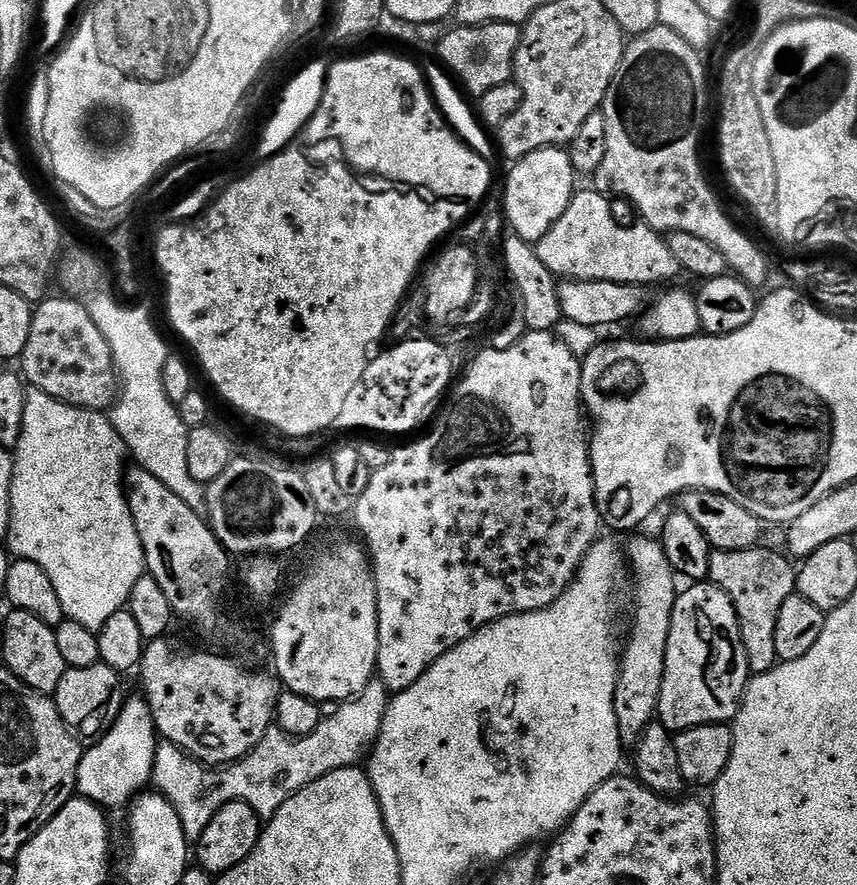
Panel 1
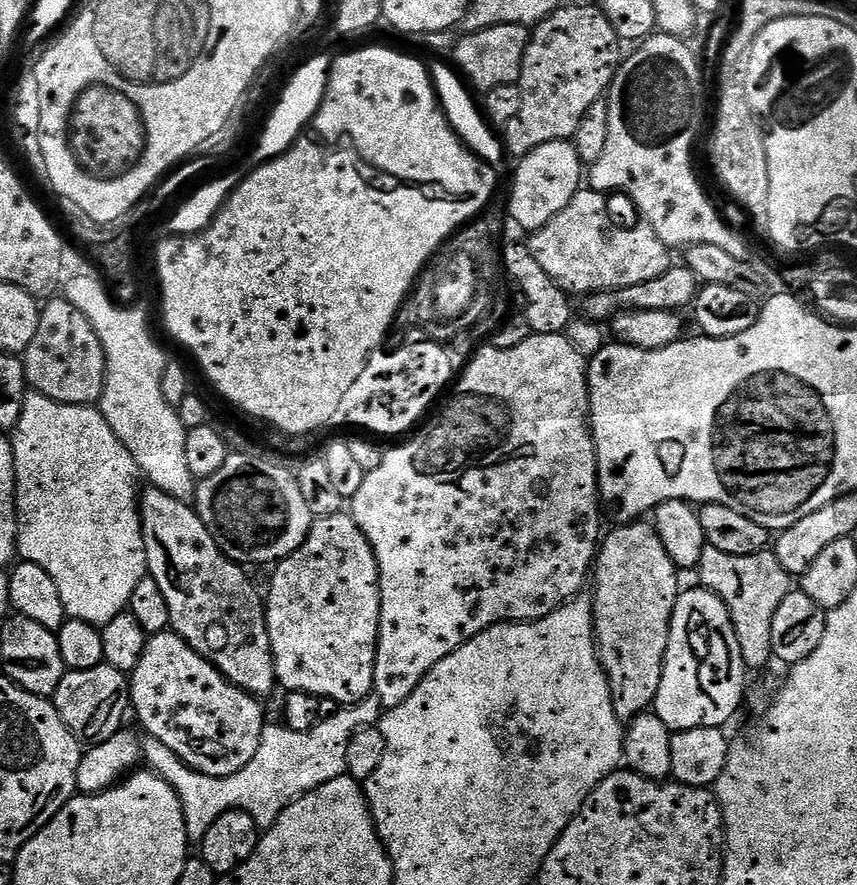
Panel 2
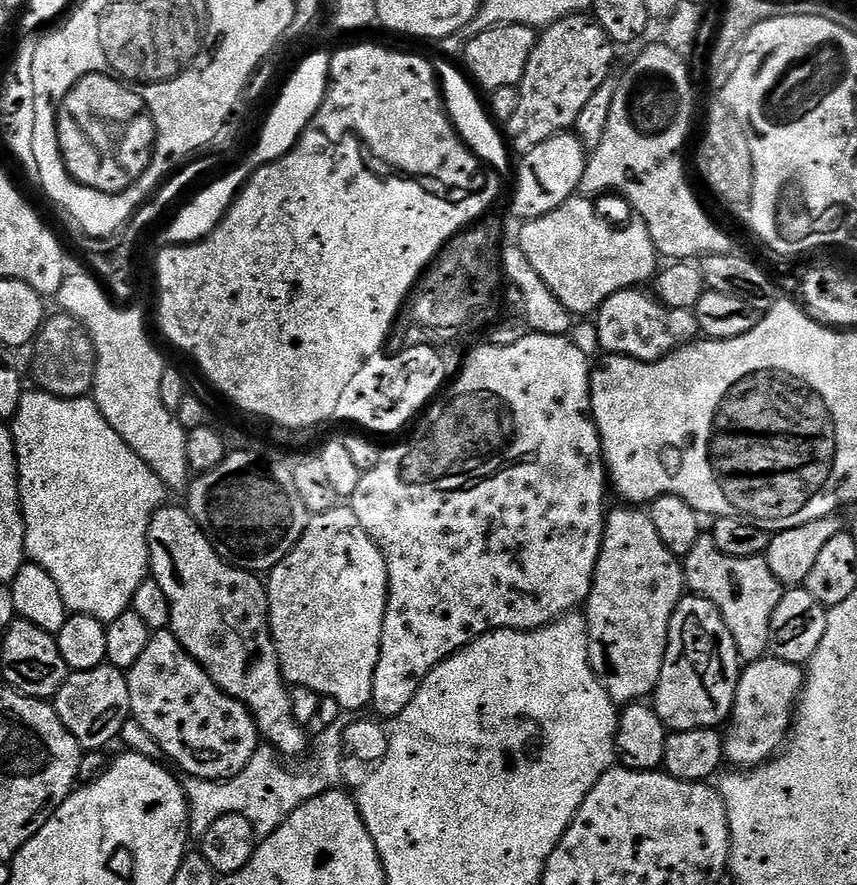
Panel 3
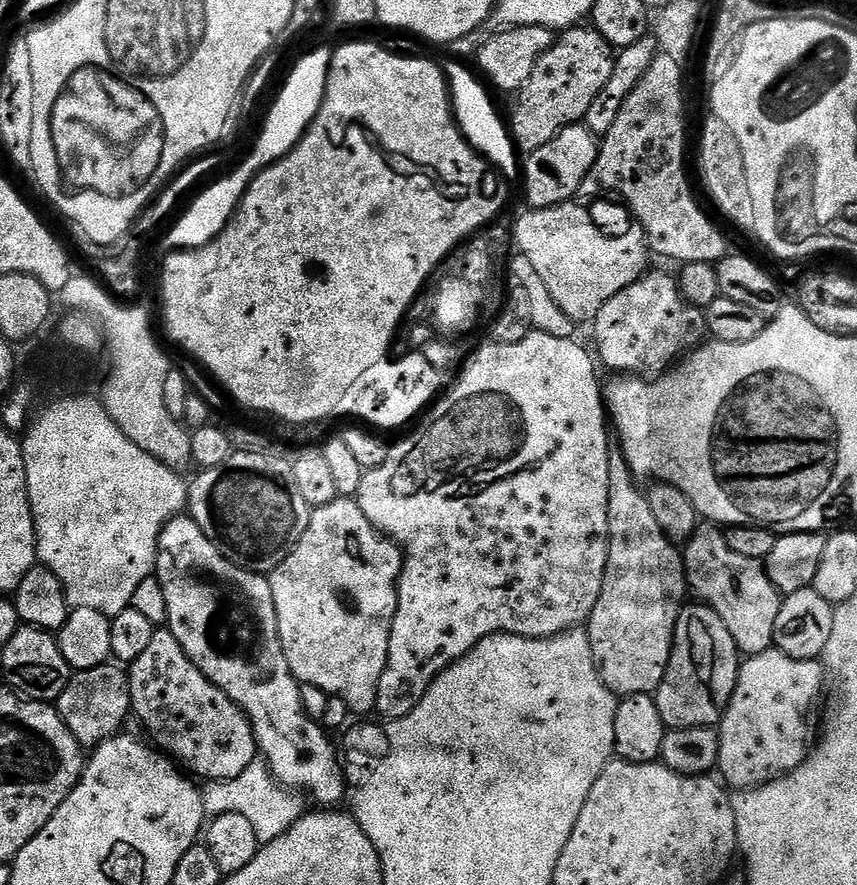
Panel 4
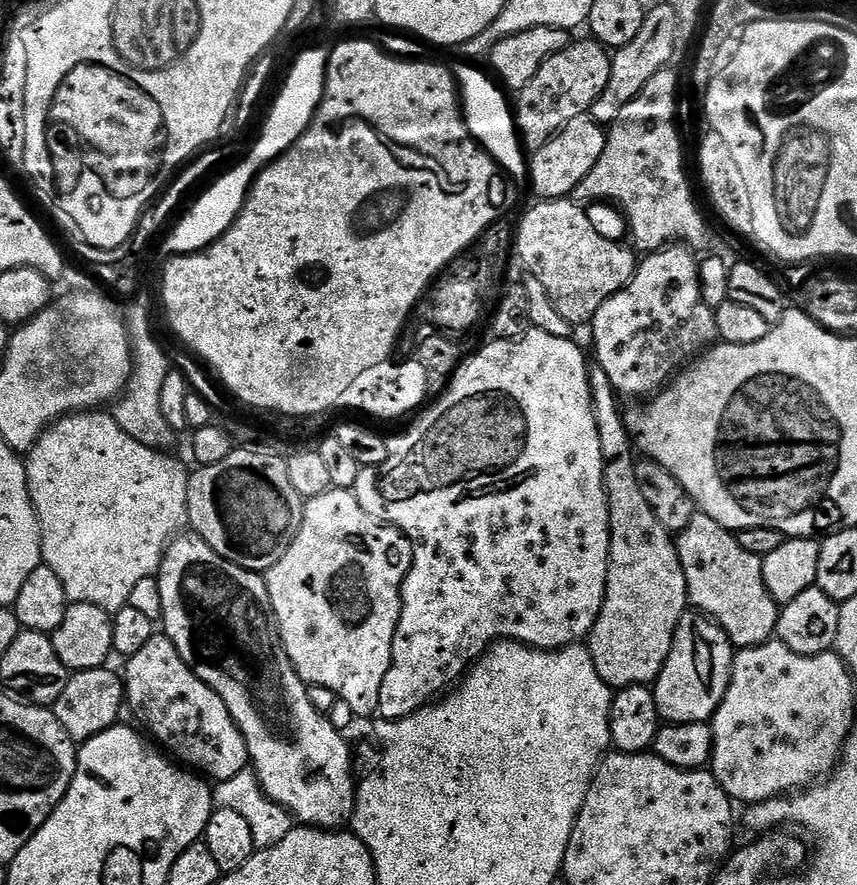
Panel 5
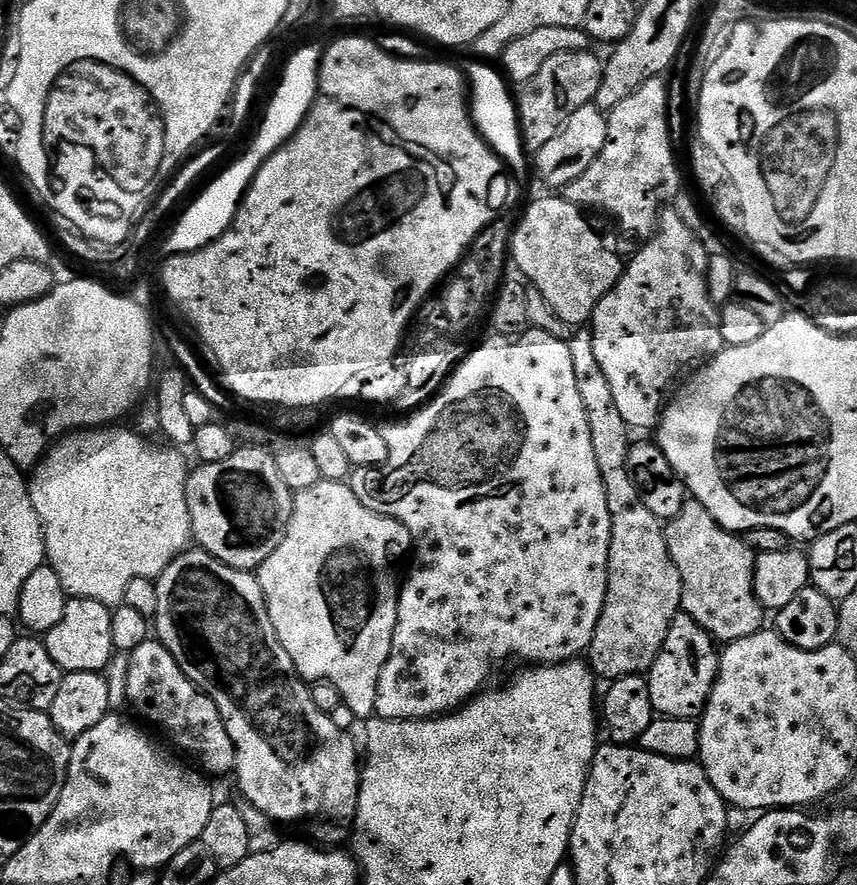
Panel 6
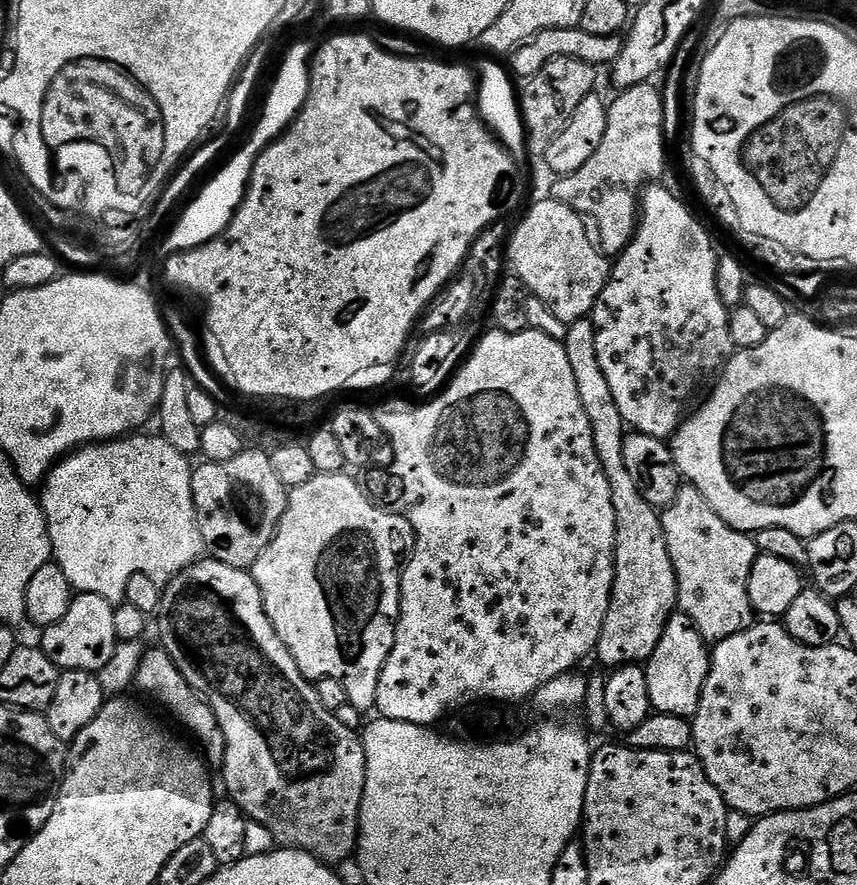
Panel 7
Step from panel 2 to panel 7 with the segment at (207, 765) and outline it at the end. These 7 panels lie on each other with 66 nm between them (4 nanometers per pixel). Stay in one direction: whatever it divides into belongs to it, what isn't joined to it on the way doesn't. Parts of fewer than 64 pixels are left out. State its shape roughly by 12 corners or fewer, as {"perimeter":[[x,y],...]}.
{"perimeter":[[149,647],[135,687],[193,736],[209,765],[226,742],[214,710],[164,647]]}

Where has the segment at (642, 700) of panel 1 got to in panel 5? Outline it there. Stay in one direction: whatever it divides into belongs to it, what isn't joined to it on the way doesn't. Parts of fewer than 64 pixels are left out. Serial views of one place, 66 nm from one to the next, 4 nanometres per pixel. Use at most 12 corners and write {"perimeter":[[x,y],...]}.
{"perimeter":[[606,370],[588,381],[610,554],[586,637],[602,682],[652,686],[690,608]]}

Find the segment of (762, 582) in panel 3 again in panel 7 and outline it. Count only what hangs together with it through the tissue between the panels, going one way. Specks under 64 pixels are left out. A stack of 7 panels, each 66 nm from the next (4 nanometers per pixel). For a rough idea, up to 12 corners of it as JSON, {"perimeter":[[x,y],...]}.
{"perimeter":[[691,486],[660,521],[679,611],[715,646],[752,627],[755,539]]}

